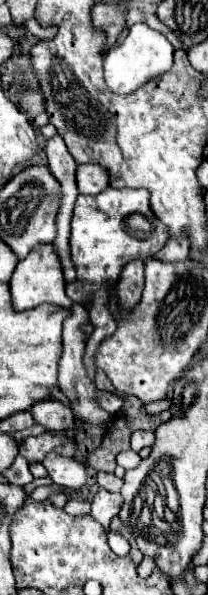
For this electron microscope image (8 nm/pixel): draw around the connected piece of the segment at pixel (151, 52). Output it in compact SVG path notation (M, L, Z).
M133 24L129 28L127 38L123 44L113 46L103 60L103 70L105 70L105 84L113 94L127 96L135 92L137 88L145 86L149 80L165 74L173 66L173 52L175 48L171 42L157 30L151 30L145 24Z

